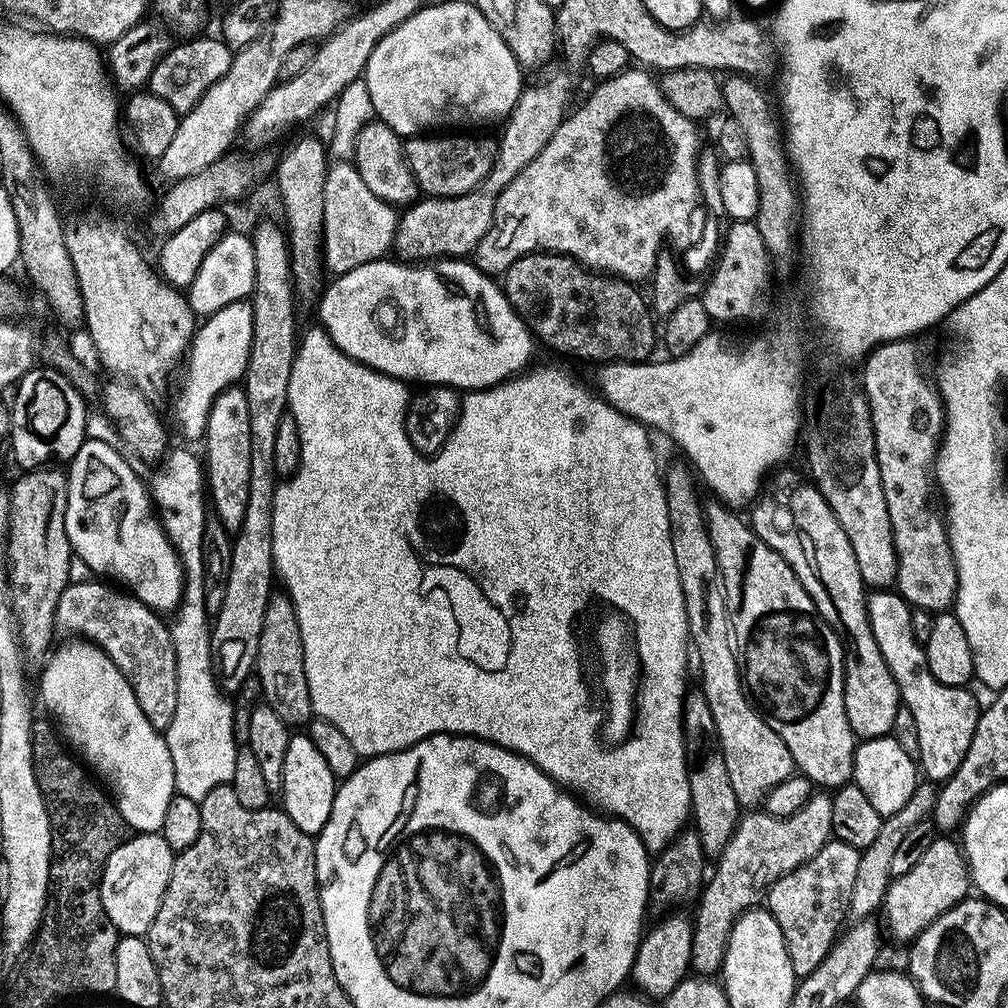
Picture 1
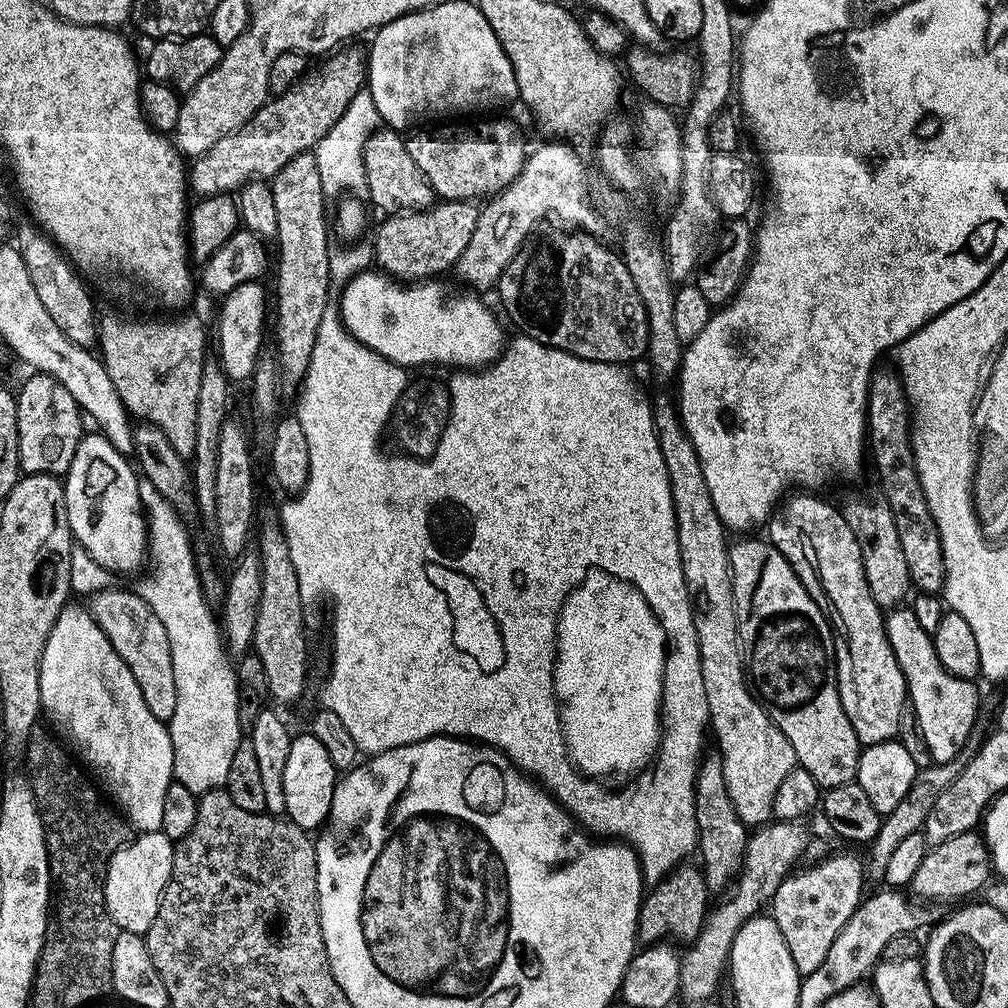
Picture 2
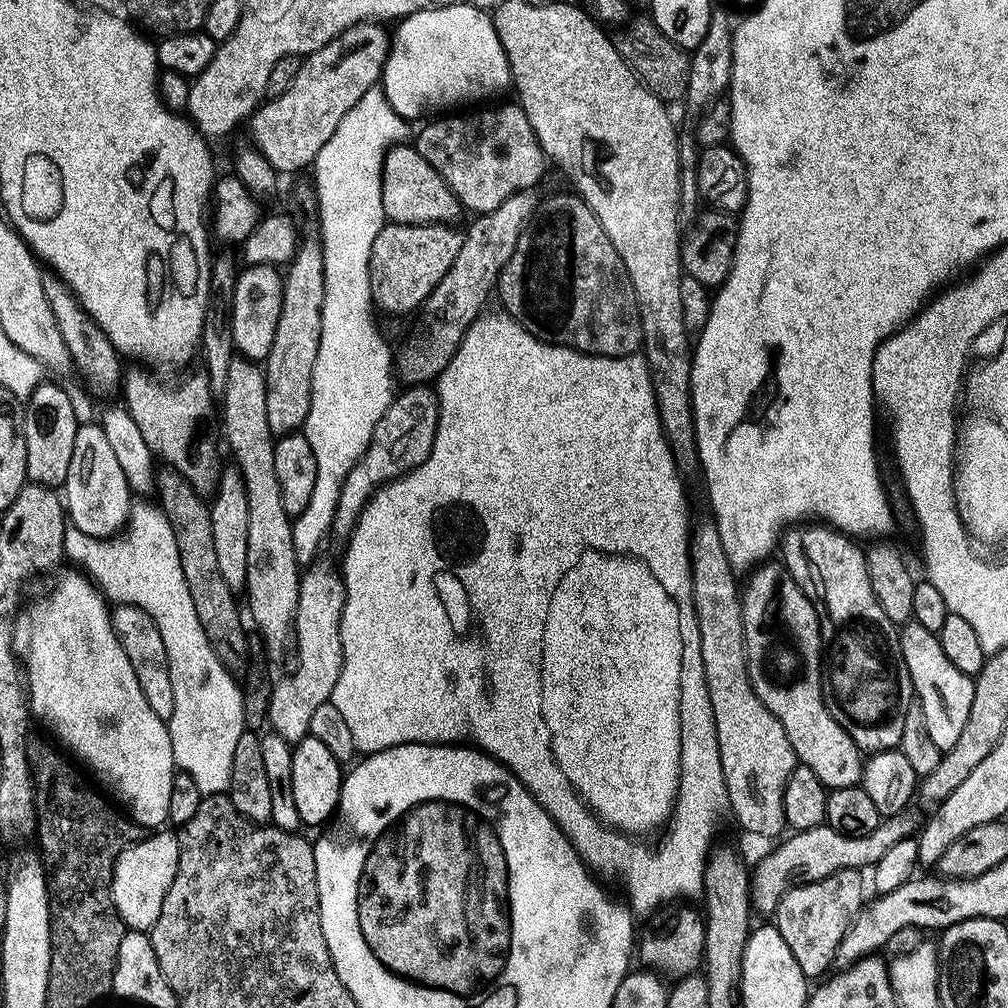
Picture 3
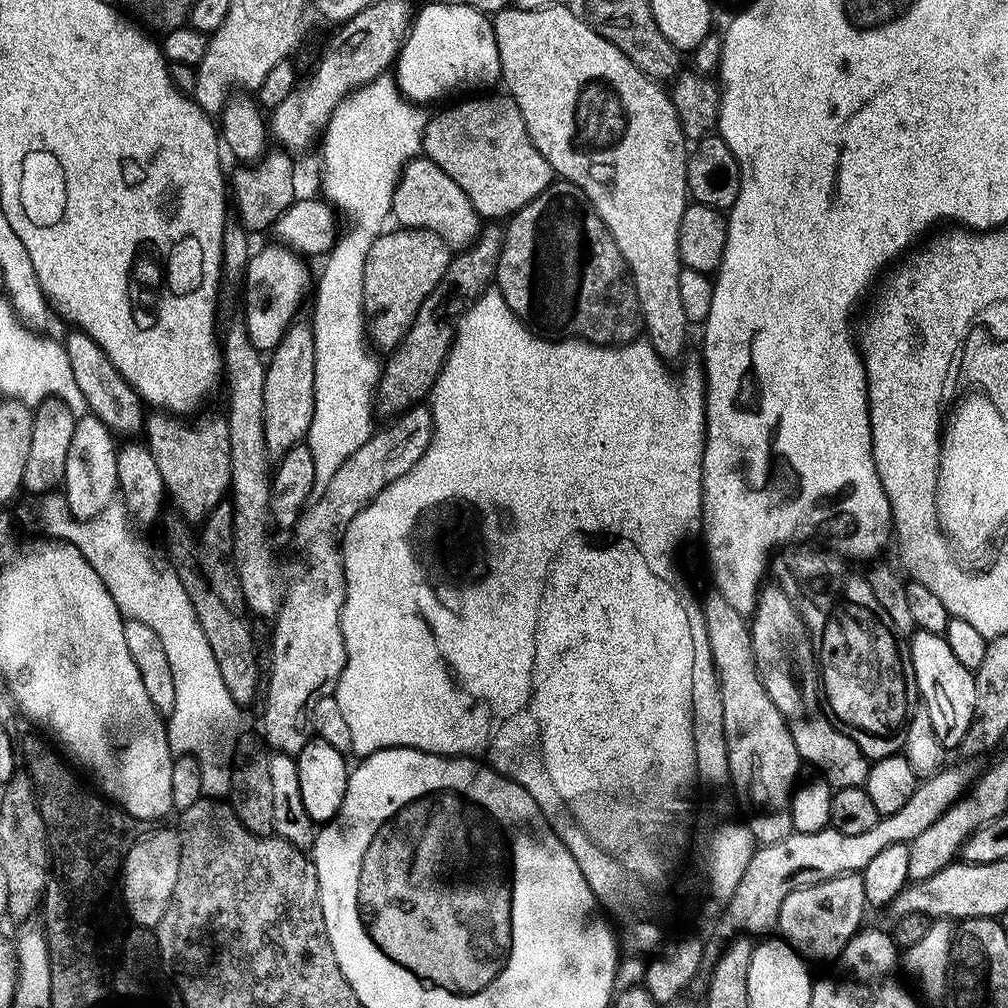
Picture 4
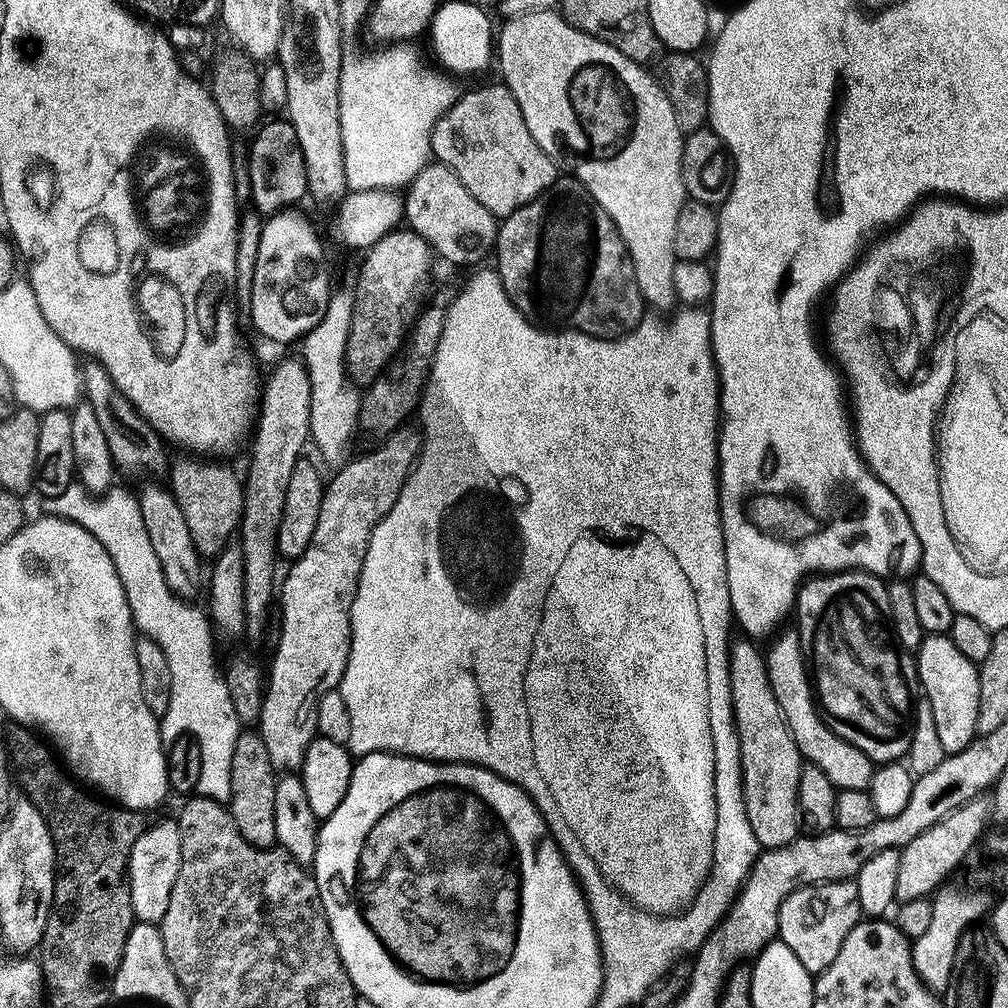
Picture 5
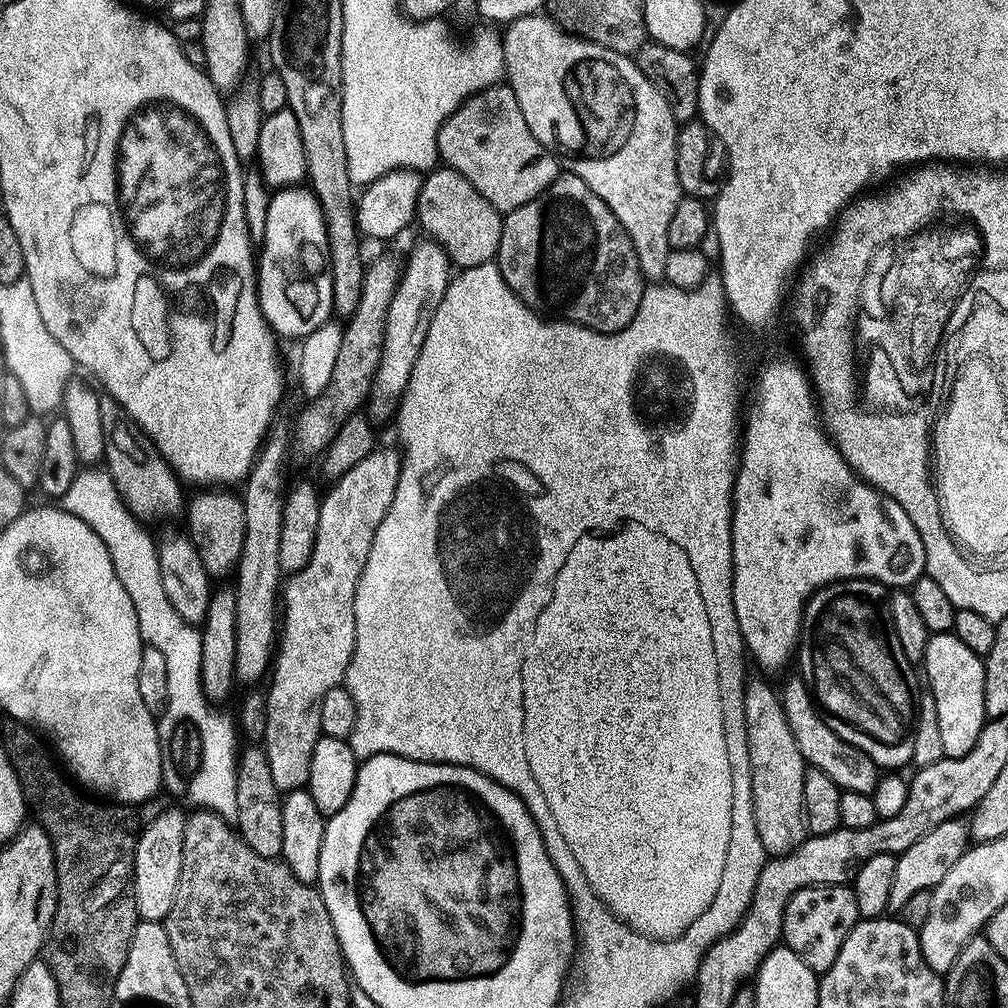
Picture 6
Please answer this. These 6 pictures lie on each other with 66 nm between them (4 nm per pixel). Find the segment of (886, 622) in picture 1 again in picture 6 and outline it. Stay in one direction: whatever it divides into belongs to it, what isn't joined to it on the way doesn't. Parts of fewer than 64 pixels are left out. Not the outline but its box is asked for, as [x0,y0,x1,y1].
[922,632,984,757]

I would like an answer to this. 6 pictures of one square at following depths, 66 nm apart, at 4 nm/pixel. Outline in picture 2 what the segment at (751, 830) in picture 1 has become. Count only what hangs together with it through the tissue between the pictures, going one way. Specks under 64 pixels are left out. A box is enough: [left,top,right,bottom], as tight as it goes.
[680,822,810,1000]

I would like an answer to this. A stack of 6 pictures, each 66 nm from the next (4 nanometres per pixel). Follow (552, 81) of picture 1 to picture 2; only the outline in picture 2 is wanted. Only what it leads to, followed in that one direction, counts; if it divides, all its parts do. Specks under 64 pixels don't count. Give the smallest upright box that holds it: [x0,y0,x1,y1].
[374,200,480,282]

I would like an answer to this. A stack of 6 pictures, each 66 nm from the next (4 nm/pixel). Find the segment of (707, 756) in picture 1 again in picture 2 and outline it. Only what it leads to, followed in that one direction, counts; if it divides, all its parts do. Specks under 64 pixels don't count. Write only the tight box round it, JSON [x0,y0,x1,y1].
[696,755,749,893]

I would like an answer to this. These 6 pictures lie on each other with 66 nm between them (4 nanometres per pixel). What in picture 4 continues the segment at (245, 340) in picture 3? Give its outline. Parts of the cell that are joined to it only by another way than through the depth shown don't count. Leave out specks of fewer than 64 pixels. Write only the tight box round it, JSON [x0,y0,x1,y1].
[242,246,309,353]

